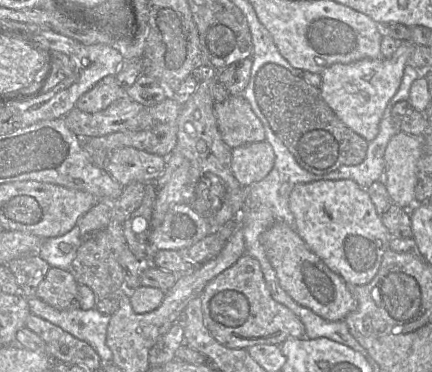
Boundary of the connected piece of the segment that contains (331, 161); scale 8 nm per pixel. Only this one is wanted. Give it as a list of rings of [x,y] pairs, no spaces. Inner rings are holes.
[[[268,63],[259,69],[255,82],[256,100],[274,133],[305,170],[324,175],[342,166],[356,166],[364,161],[368,144],[346,126],[324,100],[320,88],[284,67]]]

